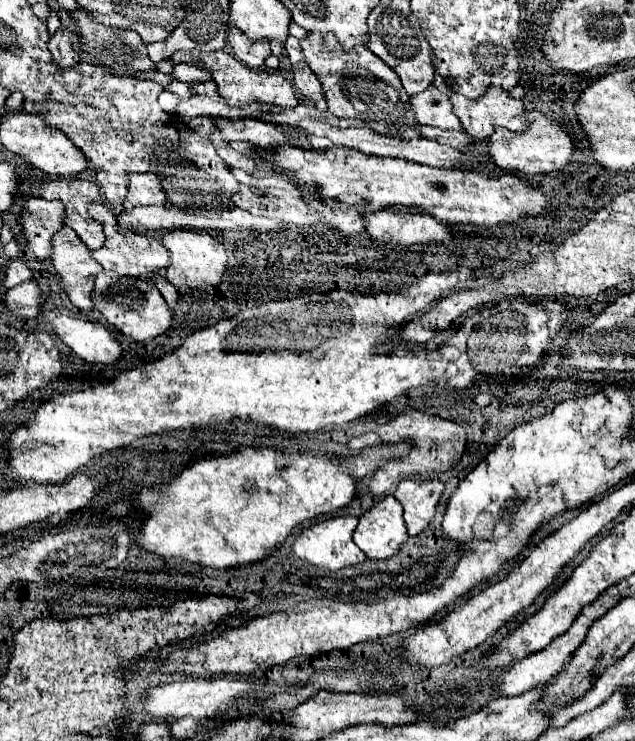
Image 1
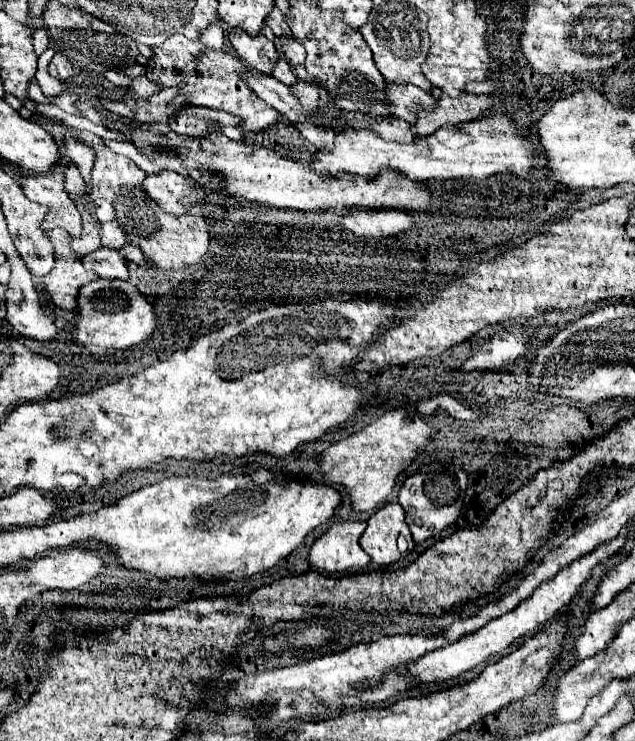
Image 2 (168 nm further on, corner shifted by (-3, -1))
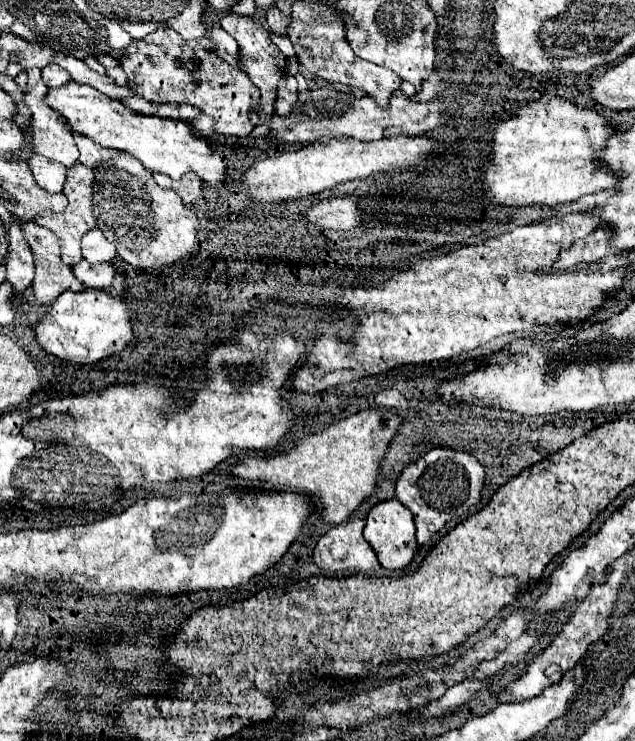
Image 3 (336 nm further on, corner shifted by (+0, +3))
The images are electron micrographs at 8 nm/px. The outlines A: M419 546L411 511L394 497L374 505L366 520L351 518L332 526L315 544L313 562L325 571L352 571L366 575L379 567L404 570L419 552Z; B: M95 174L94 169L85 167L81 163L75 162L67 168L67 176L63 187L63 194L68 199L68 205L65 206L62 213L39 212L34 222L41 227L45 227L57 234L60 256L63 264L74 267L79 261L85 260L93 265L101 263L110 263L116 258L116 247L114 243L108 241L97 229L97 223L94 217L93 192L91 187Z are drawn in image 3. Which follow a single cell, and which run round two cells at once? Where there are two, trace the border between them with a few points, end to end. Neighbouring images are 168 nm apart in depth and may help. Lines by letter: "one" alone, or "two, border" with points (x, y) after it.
A: two, border (366, 520), (362, 534), (382, 566)
B: two, border (95, 228), (91, 228), (81, 238), (82, 259)

